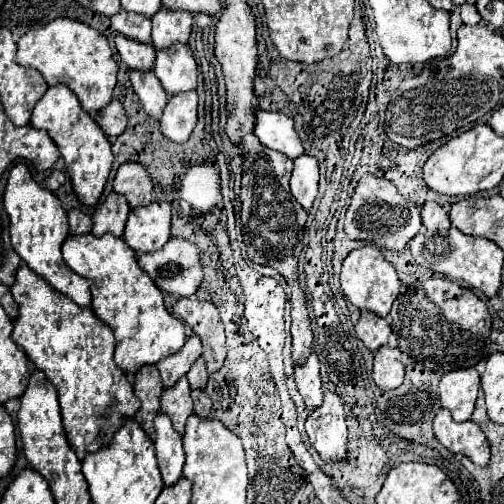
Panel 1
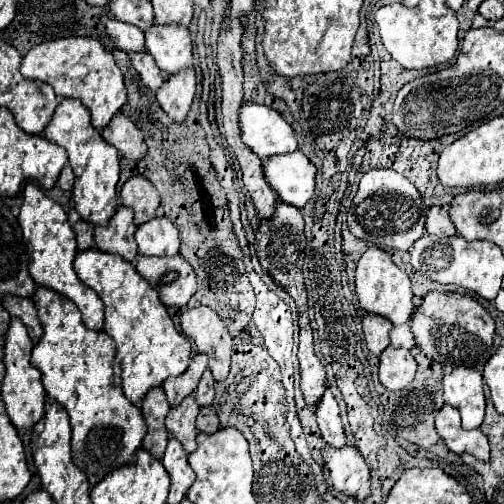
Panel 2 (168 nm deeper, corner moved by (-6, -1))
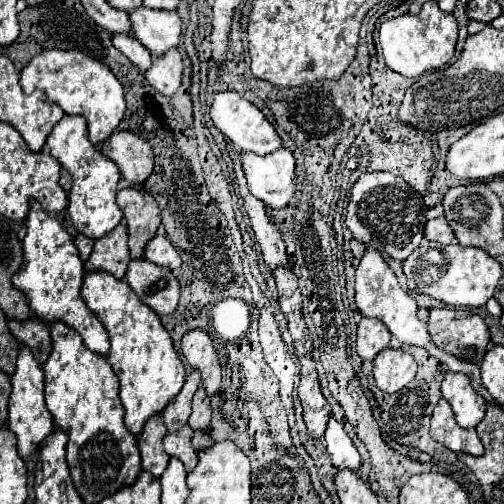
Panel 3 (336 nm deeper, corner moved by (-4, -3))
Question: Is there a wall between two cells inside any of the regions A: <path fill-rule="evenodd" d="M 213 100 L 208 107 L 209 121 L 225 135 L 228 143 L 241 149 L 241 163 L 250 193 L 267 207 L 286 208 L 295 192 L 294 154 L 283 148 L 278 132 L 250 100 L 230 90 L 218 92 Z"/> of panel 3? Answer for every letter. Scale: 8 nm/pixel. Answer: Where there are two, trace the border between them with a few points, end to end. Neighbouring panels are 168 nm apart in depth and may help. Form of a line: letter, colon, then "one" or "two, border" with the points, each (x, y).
A: two, border (283, 148), (277, 148), (265, 154), (241, 150)

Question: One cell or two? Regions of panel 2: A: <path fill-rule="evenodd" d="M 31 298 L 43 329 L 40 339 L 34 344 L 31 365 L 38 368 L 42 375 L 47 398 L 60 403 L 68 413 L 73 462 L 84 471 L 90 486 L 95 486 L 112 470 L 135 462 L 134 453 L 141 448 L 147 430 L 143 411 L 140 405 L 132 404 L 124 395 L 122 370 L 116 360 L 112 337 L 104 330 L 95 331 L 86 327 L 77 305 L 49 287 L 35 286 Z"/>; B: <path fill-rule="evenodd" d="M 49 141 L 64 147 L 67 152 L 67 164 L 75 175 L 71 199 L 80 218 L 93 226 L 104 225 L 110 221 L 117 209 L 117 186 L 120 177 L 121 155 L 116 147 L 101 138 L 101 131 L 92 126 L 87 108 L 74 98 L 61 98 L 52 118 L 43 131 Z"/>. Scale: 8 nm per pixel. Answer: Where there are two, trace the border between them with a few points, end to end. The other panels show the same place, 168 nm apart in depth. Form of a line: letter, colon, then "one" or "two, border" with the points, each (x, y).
A: one
B: one

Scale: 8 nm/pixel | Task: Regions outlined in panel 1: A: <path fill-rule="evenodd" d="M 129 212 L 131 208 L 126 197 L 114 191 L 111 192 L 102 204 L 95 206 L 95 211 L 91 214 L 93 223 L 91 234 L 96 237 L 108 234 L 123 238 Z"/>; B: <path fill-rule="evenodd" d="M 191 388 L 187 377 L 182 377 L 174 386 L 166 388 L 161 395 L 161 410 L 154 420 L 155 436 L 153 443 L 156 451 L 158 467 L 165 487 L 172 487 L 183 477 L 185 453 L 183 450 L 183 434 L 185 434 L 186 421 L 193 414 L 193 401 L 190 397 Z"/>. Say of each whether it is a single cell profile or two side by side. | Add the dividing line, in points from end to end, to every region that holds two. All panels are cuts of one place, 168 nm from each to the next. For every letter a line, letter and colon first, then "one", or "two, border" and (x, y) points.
A: one
B: two, border (160, 413), (163, 412), (169, 418), (171, 425), (182, 435)

